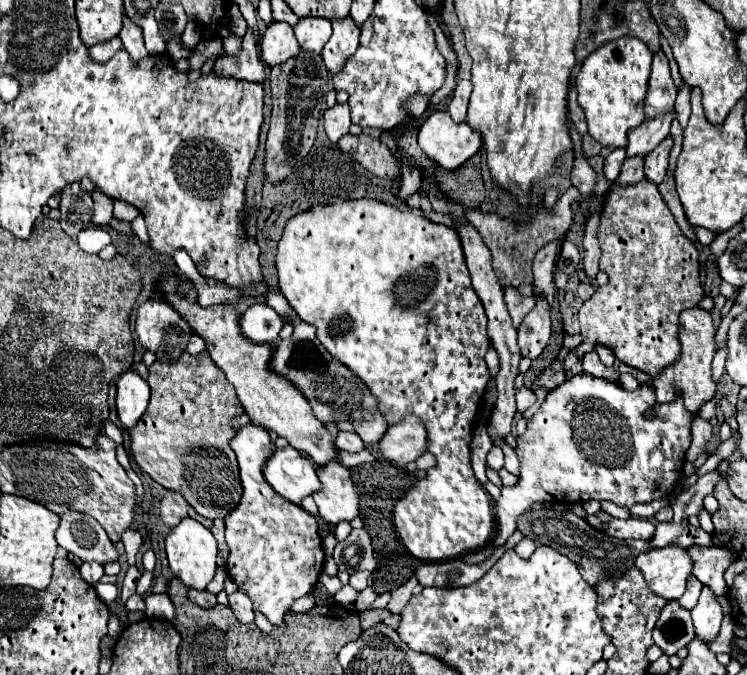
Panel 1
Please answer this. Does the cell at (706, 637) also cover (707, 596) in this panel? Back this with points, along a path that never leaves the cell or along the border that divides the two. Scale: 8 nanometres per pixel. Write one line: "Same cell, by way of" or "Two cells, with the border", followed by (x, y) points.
Same cell, by way of (703, 614)

